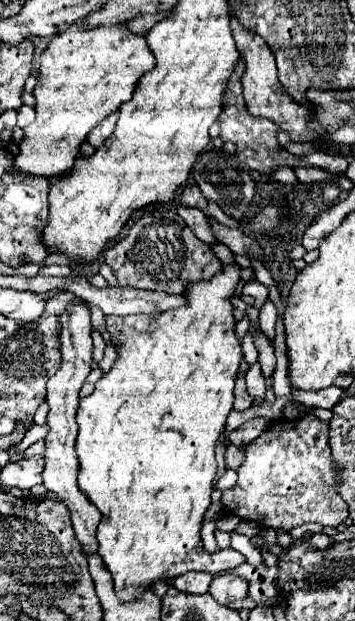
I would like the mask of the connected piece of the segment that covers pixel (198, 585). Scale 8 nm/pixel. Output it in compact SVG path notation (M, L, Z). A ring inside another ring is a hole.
M185 573L177 579L173 579L173 587L177 587L183 593L191 593L191 595L203 595L211 583L211 575L207 573Z

